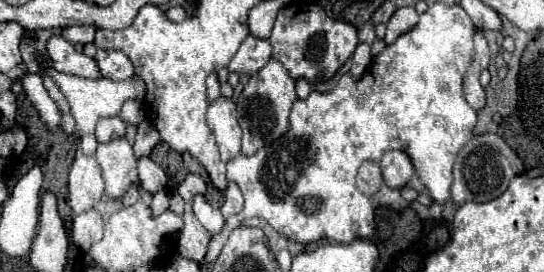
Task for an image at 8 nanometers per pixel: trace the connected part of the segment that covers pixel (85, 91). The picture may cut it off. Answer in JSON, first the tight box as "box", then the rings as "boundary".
{"box":[44,60,146,134],"boundary":[[[50,60],[46,64],[44,72],[54,78],[54,82],[60,86],[62,94],[70,102],[70,110],[72,110],[72,116],[76,120],[76,128],[82,134],[94,132],[94,126],[96,126],[98,118],[102,118],[102,116],[116,116],[120,112],[124,100],[128,100],[128,98],[144,100],[144,96],[146,96],[146,86],[144,86],[142,78],[138,78],[138,76],[132,76],[132,78],[126,78],[126,80],[120,80],[120,82],[114,82],[114,80],[108,80],[108,78],[100,78],[100,80],[78,78],[78,76],[68,76],[68,74],[56,72],[52,68]]]}

